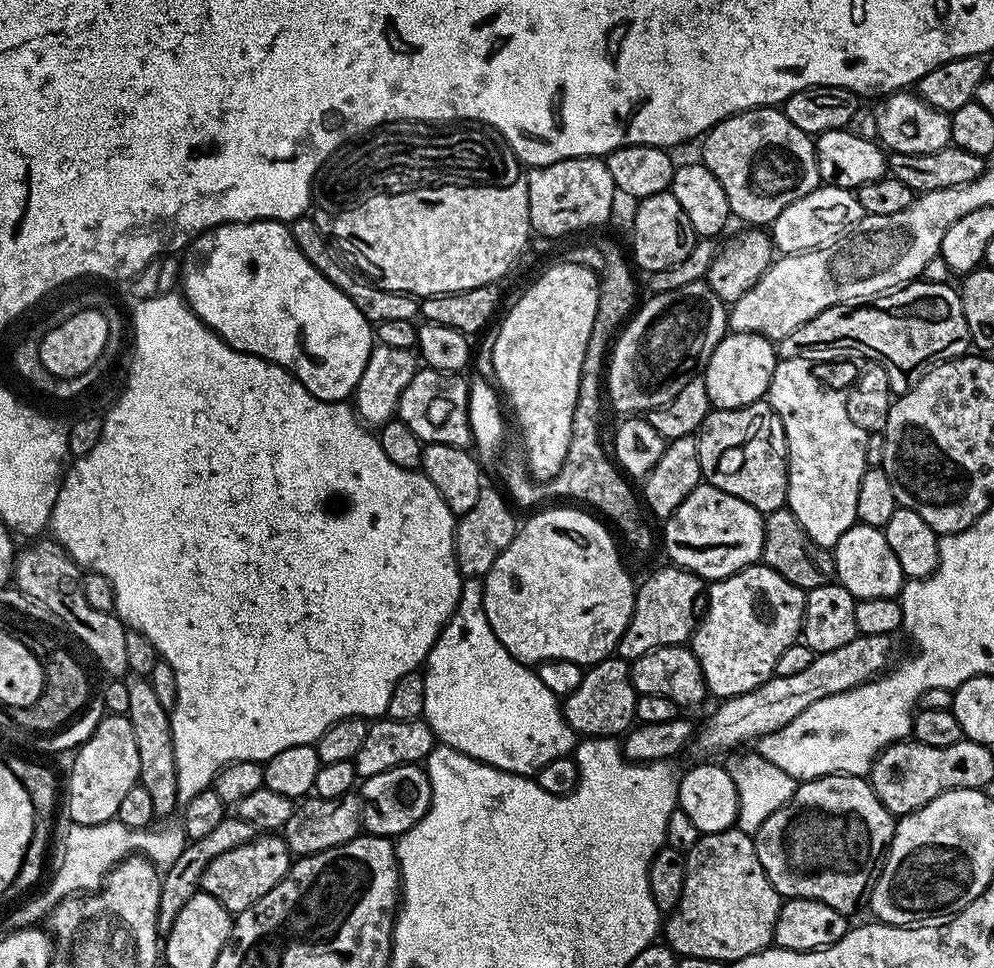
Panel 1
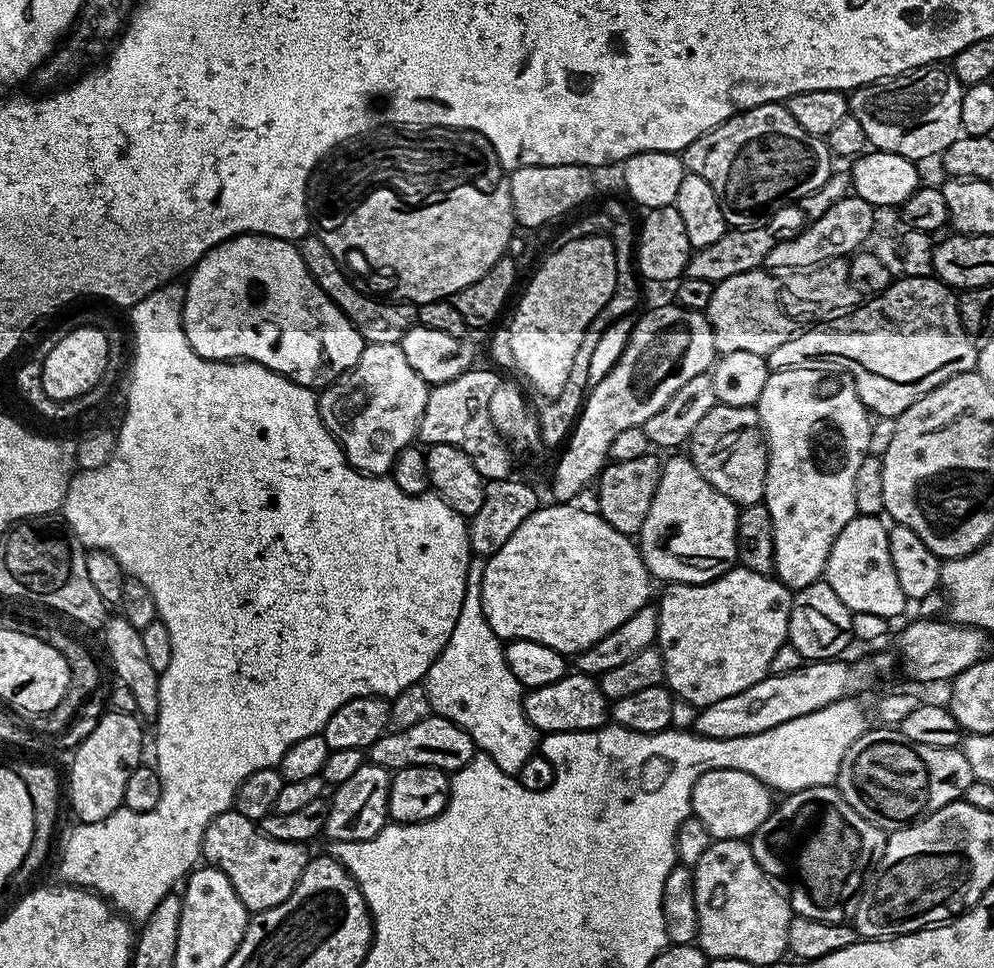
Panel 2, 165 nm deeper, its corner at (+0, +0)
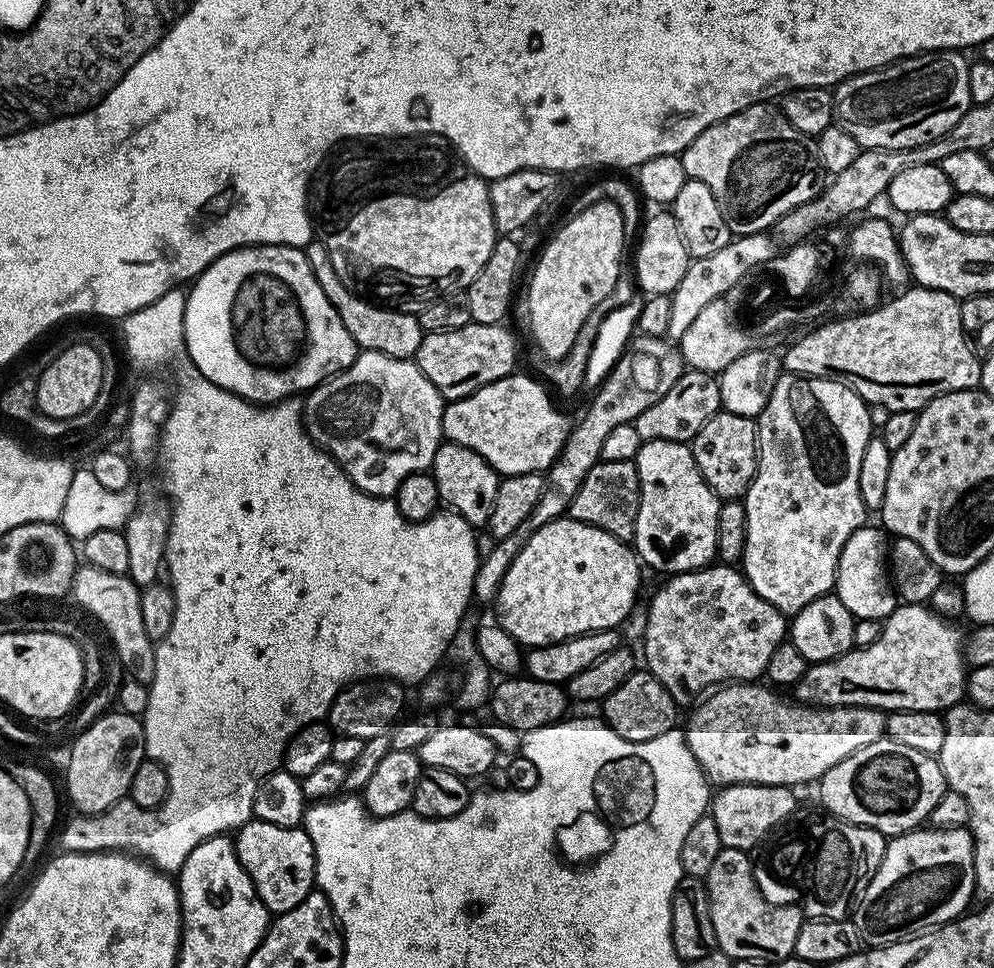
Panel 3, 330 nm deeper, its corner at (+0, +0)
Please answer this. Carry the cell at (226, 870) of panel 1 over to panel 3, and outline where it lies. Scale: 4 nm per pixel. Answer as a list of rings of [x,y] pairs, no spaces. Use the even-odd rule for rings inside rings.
[[[253,818],[236,829],[234,843],[238,862],[242,862],[242,870],[250,874],[250,882],[254,882],[254,890],[268,907],[269,913],[294,910],[294,906],[298,906],[298,902],[302,902],[313,891],[316,855],[303,827],[273,826],[270,822]]]

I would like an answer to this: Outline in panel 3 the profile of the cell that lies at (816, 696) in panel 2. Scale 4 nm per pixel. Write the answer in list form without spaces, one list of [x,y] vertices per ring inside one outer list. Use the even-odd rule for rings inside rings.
[[[901,603],[883,621],[879,638],[870,646],[853,647],[834,660],[809,663],[806,674],[794,685],[795,699],[818,708],[879,708],[885,713],[902,710],[943,713],[961,703],[966,696],[965,633],[928,607],[927,603]]]

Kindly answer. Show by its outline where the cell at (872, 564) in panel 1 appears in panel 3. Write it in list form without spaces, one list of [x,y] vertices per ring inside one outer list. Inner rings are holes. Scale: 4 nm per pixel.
[[[875,527],[859,528],[846,538],[838,558],[834,594],[856,620],[883,622],[898,607],[898,597],[890,575],[890,540],[883,527]]]

